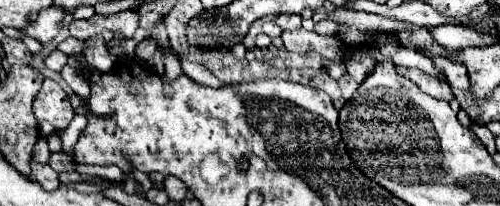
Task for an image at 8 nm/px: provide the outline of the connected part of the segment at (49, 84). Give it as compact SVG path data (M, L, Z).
M45 79L33 103L33 111L37 121L47 121L53 125L53 129L65 129L75 115L67 93L51 79Z

